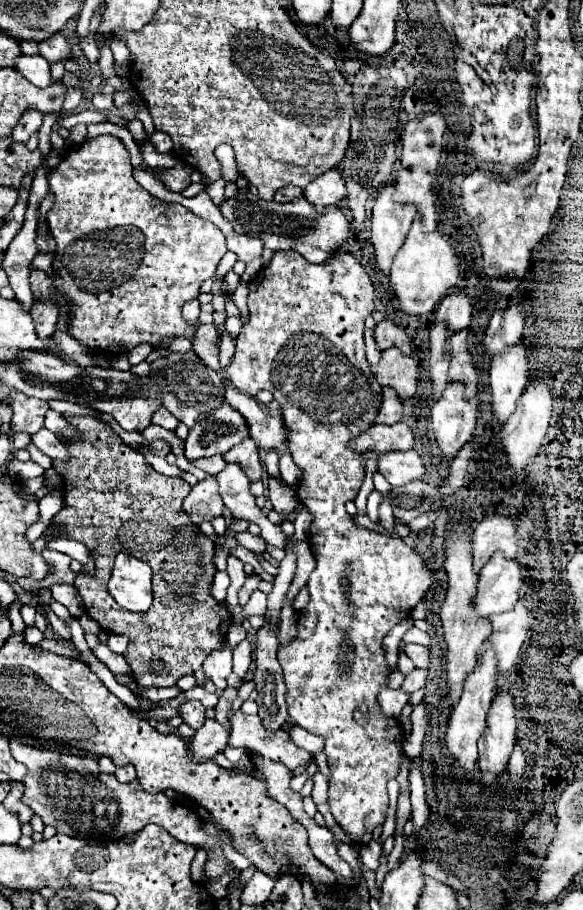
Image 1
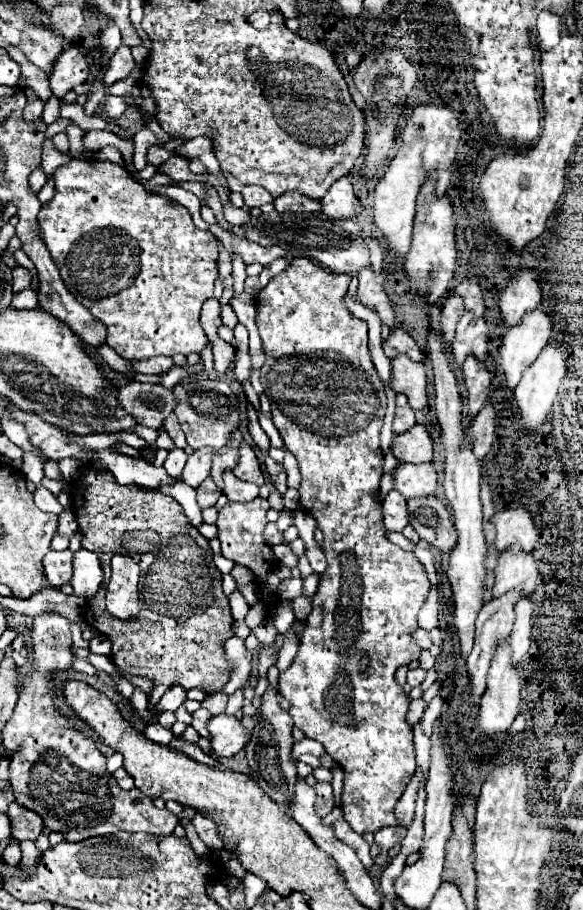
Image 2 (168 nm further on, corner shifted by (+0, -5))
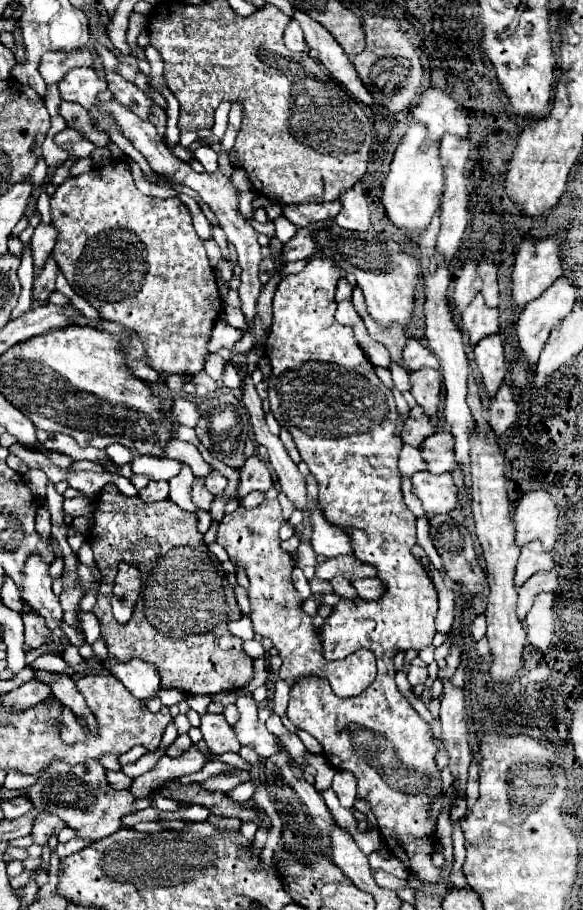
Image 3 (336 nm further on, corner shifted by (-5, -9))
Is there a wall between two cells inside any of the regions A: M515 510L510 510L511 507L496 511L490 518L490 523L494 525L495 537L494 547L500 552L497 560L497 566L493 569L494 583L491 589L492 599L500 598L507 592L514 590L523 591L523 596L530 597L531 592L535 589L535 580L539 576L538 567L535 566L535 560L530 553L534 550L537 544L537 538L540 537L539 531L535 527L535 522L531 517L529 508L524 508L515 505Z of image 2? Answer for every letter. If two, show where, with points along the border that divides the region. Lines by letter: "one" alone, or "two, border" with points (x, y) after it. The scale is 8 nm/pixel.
A: two, border (500, 552), (513, 543), (516, 543), (524, 552)

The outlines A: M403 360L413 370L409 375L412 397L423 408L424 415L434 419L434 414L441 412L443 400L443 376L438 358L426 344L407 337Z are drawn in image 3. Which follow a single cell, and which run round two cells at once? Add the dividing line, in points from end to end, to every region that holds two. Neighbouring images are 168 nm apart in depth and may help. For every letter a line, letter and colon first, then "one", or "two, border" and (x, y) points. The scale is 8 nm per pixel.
A: two, border (440, 369), (426, 367), (413, 371)

